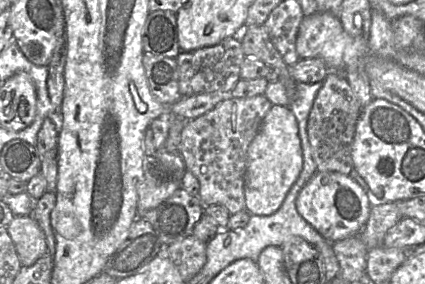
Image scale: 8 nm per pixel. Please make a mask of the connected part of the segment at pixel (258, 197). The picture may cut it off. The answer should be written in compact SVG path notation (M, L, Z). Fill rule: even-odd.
M272 105L247 151L246 211L258 216L274 214L297 180L302 166L303 154L297 120L289 106Z

